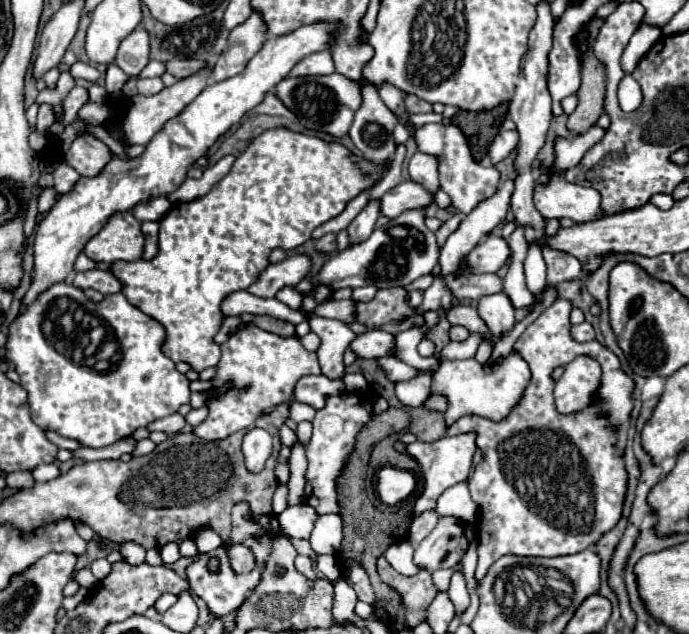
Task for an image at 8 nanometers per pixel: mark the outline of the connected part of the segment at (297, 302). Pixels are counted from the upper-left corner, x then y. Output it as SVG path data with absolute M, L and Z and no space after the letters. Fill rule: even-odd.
M284 286L282 290L278 290L274 298L280 300L280 302L284 302L284 304L286 304L288 308L292 308L292 310L300 310L300 312L308 314L308 312L302 308L302 298L300 298L300 294L296 294L296 288L292 288L292 286Z

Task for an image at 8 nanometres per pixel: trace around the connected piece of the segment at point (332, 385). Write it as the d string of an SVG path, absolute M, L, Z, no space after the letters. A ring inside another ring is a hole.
M304 376L296 384L294 400L320 410L324 406L324 398L330 394L340 394L344 390L342 380L330 380L326 376Z

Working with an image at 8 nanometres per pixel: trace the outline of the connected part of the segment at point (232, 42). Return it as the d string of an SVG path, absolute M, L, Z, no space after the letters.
M252 10L246 22L230 30L228 46L214 64L212 80L220 82L240 74L248 64L248 60L260 50L260 46L264 46L266 34L268 34L268 28L264 26L264 18L260 18L258 10Z

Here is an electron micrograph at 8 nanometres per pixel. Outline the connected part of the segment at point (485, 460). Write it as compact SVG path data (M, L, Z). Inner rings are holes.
M558 298L550 308L544 310L516 340L514 350L528 362L532 370L532 380L524 392L524 398L514 408L514 412L502 422L490 422L480 416L462 416L448 428L448 436L456 436L462 432L478 434L478 448L482 450L482 460L476 466L476 472L468 480L472 500L478 504L478 566L474 572L476 586L480 586L480 578L488 574L492 562L502 556L564 556L586 550L594 542L600 540L608 530L616 526L622 516L622 504L626 498L628 476L624 470L624 460L616 450L618 428L628 420L634 398L634 380L622 372L620 358L602 346L597 340L578 344L570 338L570 316L572 302ZM588 354L602 366L602 384L598 390L598 400L594 408L588 408L580 414L564 416L556 412L550 380L550 372L556 366L566 366L574 356Z

